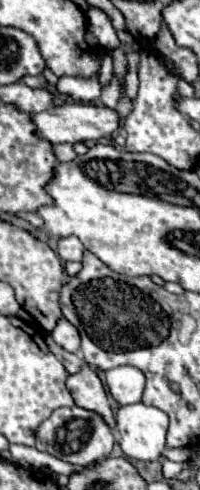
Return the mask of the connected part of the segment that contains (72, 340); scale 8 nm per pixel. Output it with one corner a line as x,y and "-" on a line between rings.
62,318
62,320
58,322
58,326
54,328
52,340
56,340
56,344
60,344
66,352
72,352
72,354
80,352
80,334
78,334
78,330
76,330
72,324
68,324
68,320
64,320
64,318

